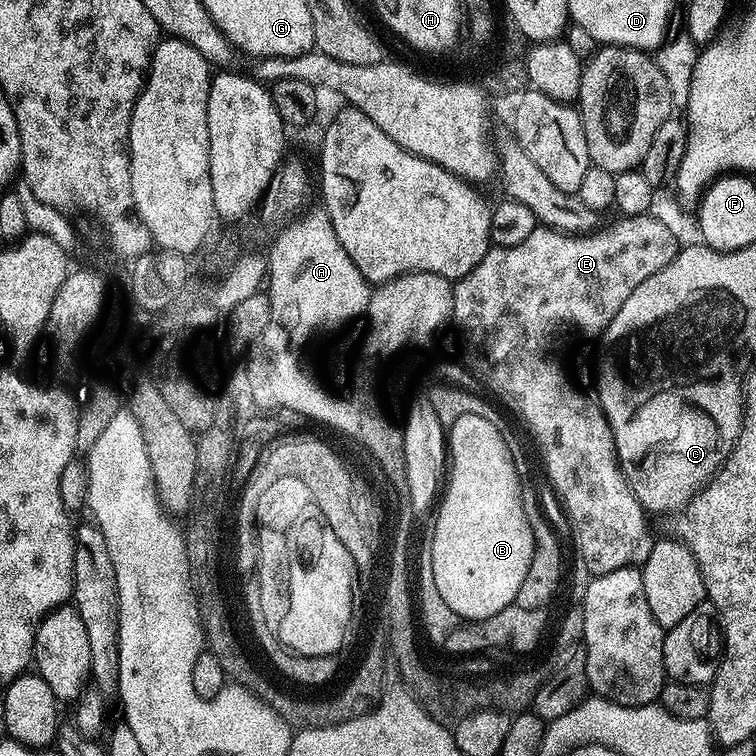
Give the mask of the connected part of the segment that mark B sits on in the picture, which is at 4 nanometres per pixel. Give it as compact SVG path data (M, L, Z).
M466 414L447 429L446 443L450 453L450 475L442 492L444 501L440 504L436 529L432 532L430 543L435 584L438 585L438 594L442 594L442 602L446 602L454 614L462 614L462 618L467 620L486 621L498 614L498 610L506 610L515 605L518 589L526 578L536 543L530 522L526 522L519 476L504 441L504 433L484 418Z

